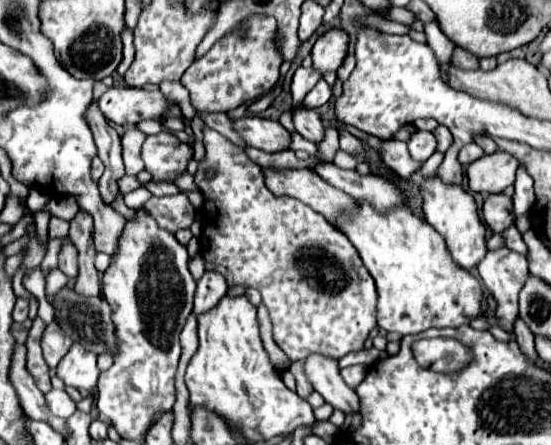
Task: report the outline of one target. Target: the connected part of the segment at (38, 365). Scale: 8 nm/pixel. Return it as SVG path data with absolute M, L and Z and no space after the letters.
M37 316L33 320L33 328L29 330L29 338L27 338L27 370L35 378L35 384L39 386L41 392L51 390L49 368L47 368L43 356L41 356L41 346L39 346L39 340L41 340L41 334L43 334L45 326L47 324Z

